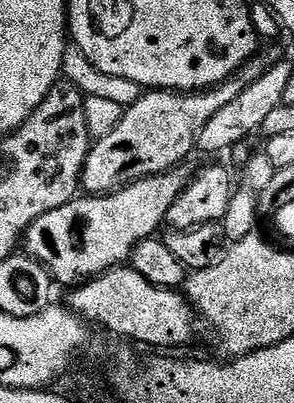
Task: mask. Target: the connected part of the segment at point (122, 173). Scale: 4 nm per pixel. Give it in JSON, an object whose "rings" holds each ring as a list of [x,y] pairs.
{"rings":[[[255,57],[223,83],[205,91],[147,90],[131,107],[123,110],[120,125],[116,125],[108,137],[91,146],[82,170],[81,190],[87,195],[110,195],[129,183],[183,166],[186,158],[195,154],[198,134],[204,125],[208,125],[224,105],[236,101],[236,97],[240,97],[240,93],[244,93],[244,89],[248,89],[248,85],[267,69],[268,63],[262,57]]]}

